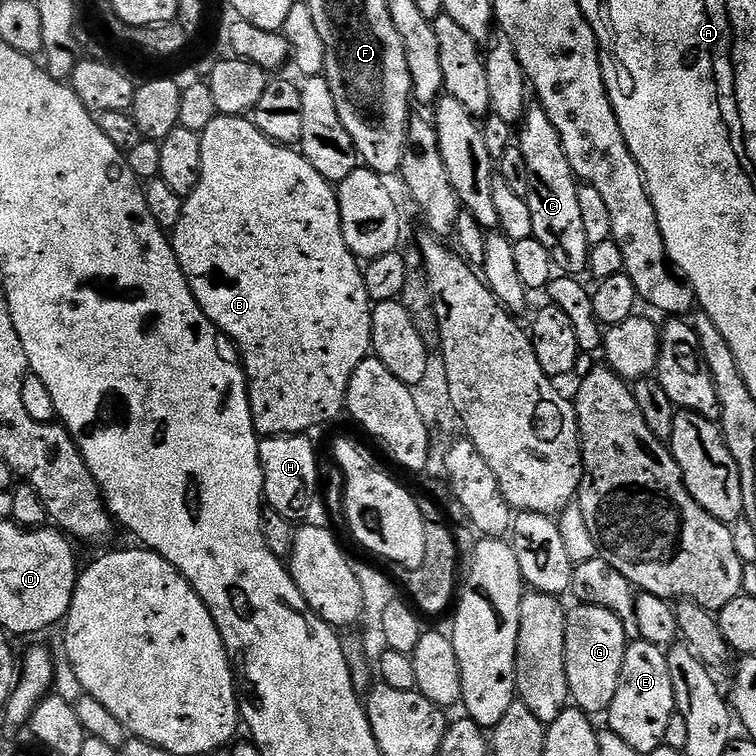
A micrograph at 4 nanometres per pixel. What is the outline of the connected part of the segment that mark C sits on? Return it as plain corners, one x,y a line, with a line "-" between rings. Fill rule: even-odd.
532,106
525,112
518,128
518,147
522,150
522,154
526,154
526,167
530,169
530,190
526,199
530,206
530,219
534,221
533,237
542,242
542,246
546,246
553,265
561,273
580,274
580,271
583,273
588,266
590,247
582,222
581,207
578,206
578,181
566,158
566,150
562,150
562,138
558,138
558,130
554,130
554,122
550,122
543,108

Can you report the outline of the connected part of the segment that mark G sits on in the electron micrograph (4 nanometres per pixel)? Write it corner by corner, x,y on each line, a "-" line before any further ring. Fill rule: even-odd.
577,603
576,608
569,607
566,612
566,682
571,703
581,712
589,714
607,713
610,702
614,702
614,690
618,690
618,678
622,674
622,658
626,658
626,650
630,643
622,622
610,610
602,610
602,606

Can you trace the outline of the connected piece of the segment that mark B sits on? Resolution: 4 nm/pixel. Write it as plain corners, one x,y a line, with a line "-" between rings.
217,114
214,122
210,122
210,126
206,126
206,130
200,133
200,141
202,174
198,178
198,186
184,200
182,218
178,218
178,226
171,229
172,249
182,266
182,274
188,280
198,306
208,315
210,322
231,341
244,365
244,374
248,378
252,421
257,433
264,438
307,433
307,428
316,428
319,424
334,419
339,412
345,411
350,378
354,370
358,370
360,363
369,359
372,352
374,304
368,298
361,265
346,246
346,238
342,238
337,189
329,180
322,178
322,174
314,170
314,166
310,166
303,152
286,144
274,143
270,138
266,138
266,134
262,134
262,130
258,130
258,126
252,124
251,119
244,116

